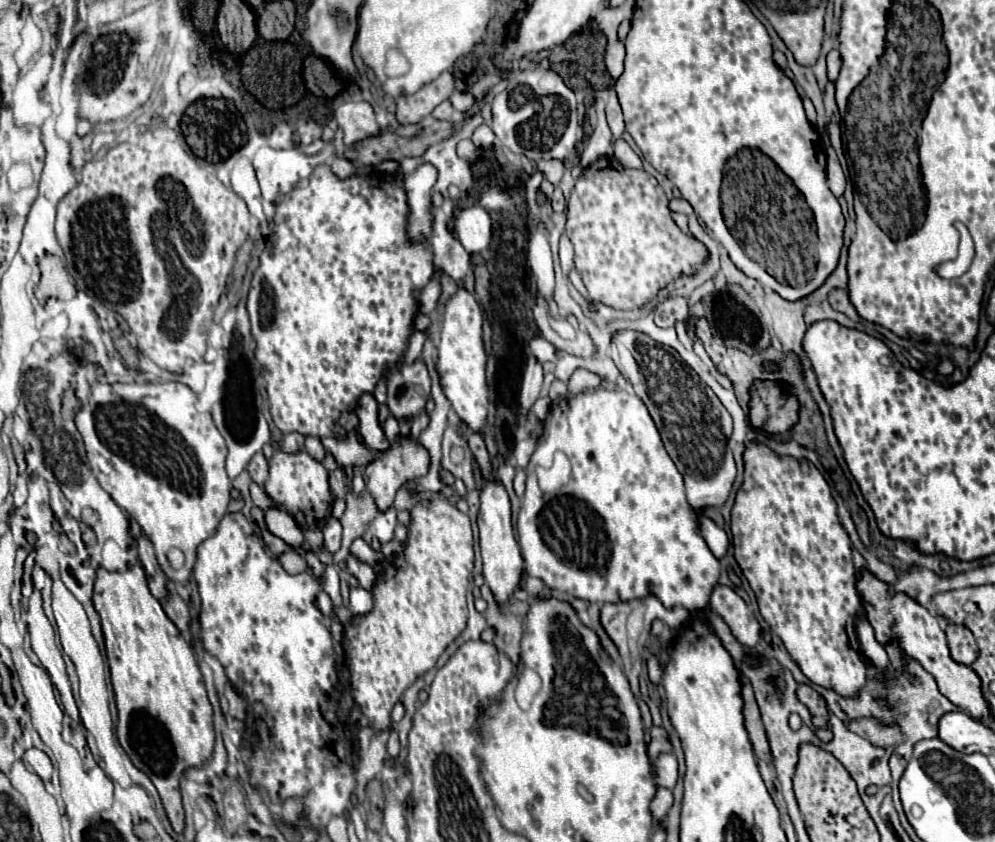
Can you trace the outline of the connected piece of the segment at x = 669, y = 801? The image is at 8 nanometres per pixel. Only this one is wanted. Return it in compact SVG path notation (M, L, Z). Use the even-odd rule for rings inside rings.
M659 786L655 796L653 796L653 802L651 802L651 816L653 816L655 826L661 826L665 822L665 816L671 810L671 806L673 806L673 794L671 794L671 790Z

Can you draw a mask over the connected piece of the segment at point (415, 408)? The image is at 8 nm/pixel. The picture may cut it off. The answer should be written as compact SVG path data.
M423 360L403 364L391 372L387 382L387 406L395 418L413 418L425 410L431 378Z

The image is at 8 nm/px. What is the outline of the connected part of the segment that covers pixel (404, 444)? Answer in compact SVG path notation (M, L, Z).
M399 436L395 438L387 450L377 452L379 458L375 458L373 462L369 462L369 466L365 466L365 482L367 482L367 490L373 494L373 500L377 502L377 510L385 512L393 506L393 498L395 492L409 480L417 480L421 476L425 476L431 468L431 458L429 452L425 450L425 446L421 446L417 442L417 438L413 436Z

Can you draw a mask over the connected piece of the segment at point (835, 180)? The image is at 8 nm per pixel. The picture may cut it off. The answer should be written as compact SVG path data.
M833 148L827 150L827 184L835 196L841 196L845 192L845 174L841 170L841 164L837 160L837 154Z

